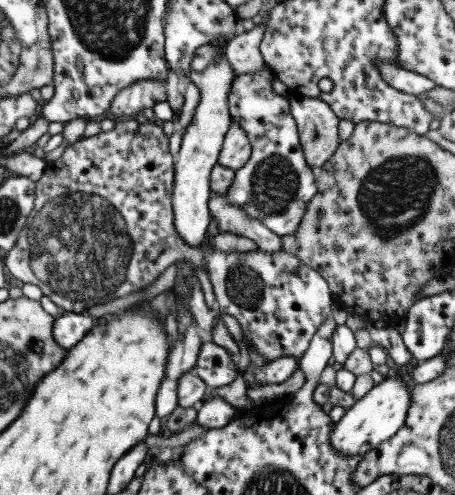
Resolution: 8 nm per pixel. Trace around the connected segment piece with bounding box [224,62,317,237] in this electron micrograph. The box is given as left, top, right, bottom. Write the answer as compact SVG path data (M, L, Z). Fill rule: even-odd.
M264 62L262 70L240 74L232 84L228 95L231 121L240 124L248 135L252 154L244 166L235 170L234 182L224 195L232 205L244 209L252 219L258 219L281 237L296 233L308 203L317 192L317 171L306 162L288 95L278 95L272 88L274 77L272 66Z

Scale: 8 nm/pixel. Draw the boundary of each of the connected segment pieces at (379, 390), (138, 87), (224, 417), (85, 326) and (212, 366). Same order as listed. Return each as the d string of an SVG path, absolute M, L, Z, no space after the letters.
M392 373L380 384L376 384L354 406L348 408L344 416L334 424L330 434L332 447L343 456L363 456L380 443L388 442L389 438L404 426L411 403L411 390L408 384Z
M136 80L122 88L112 101L109 117L118 119L133 118L141 115L146 108L152 108L158 102L166 100L166 82L160 80Z
M212 396L207 400L203 400L198 405L197 411L195 424L208 429L220 429L228 425L238 412L234 406L228 404L220 396Z
M75 312L56 314L53 327L55 342L63 348L72 349L86 337L86 334L89 334L91 327L100 325L102 322L107 322L104 316L88 319L86 316Z
M206 342L201 347L194 370L208 388L218 389L236 380L238 363L238 358L233 358L218 344Z

